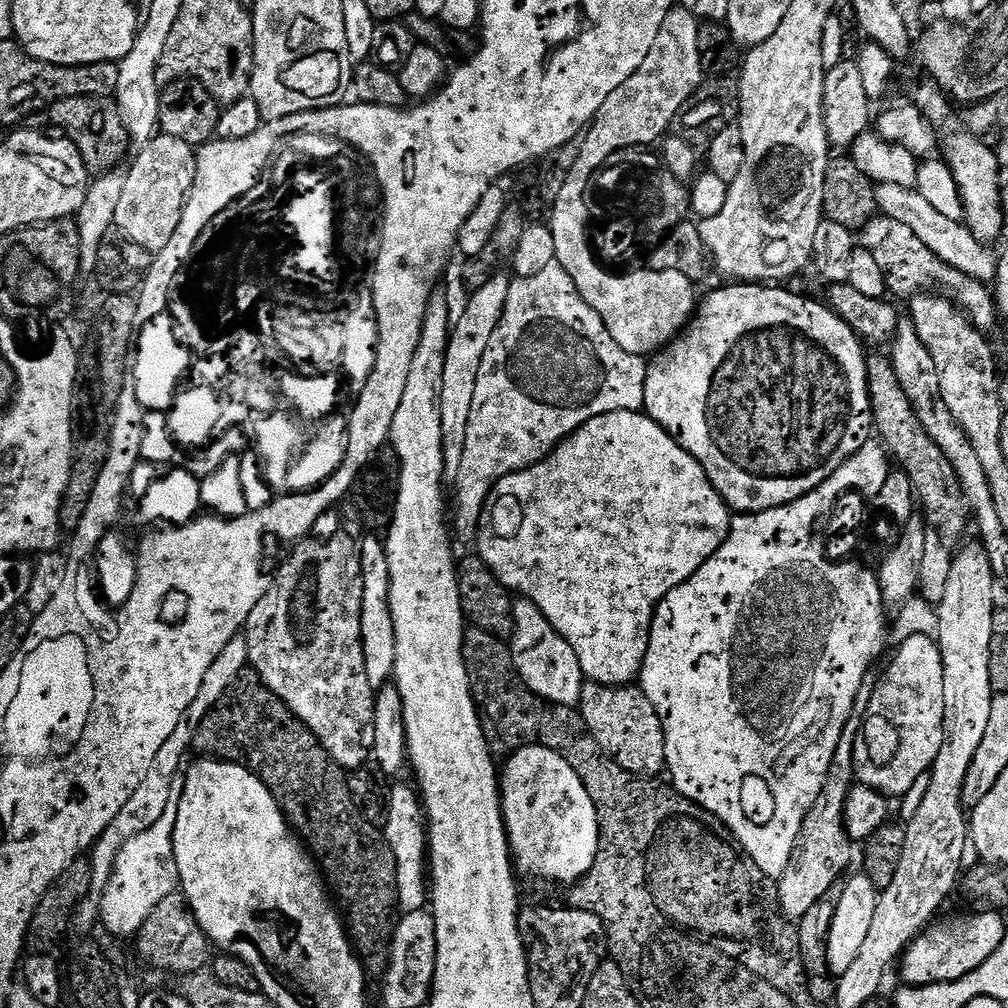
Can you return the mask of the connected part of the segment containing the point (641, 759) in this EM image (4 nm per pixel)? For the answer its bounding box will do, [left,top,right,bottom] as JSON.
[578,683,665,778]

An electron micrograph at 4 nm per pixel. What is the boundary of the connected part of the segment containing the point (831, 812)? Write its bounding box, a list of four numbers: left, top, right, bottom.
[777,674,878,916]

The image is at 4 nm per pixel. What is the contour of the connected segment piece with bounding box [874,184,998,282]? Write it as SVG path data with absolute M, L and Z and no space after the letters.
M877 184L874 189L877 209L883 215L894 218L894 222L903 222L905 226L910 226L910 230L914 230L914 234L918 234L918 239L925 246L930 246L930 250L938 258L942 258L942 262L946 262L954 270L962 270L962 274L975 280L995 281L997 253L992 253L993 249L989 245L974 238L967 223L944 217L940 211L934 210L934 206L930 206L930 202L926 202L926 198L922 198L922 194L915 188Z

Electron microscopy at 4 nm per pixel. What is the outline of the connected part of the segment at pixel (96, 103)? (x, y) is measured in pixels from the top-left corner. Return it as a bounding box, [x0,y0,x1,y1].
[46,96,130,174]

